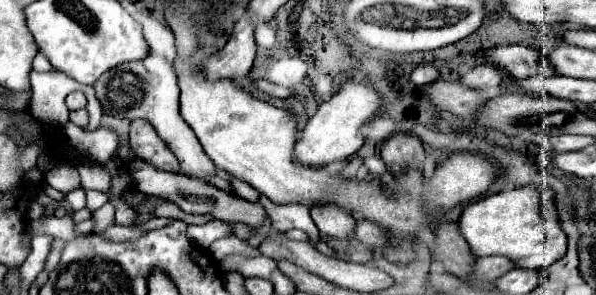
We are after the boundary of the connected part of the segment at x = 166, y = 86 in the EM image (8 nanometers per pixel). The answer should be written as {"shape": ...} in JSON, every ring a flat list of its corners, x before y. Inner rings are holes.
{"shape":[[149,49,147,57,107,71,103,77,95,81,93,87,105,115,109,113,111,117,119,117,127,121,135,121,135,119,147,121,157,131,157,135,167,143,173,155,179,159,179,165,181,169,185,169,187,175,195,175,195,177,215,175,213,161,209,161,197,137,191,133,189,125,185,125,185,121,179,115,177,77,173,73,171,63,165,57,159,57,153,53,153,49]]}

